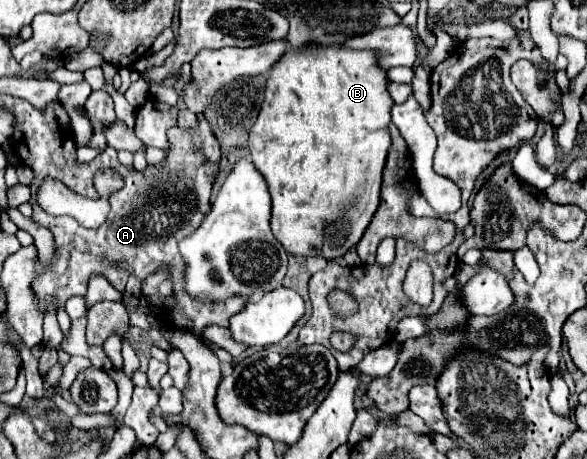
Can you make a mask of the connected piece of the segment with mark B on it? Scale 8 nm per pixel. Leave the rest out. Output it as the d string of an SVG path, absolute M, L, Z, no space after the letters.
M309 45L301 51L287 51L285 57L281 57L279 63L275 63L271 73L267 75L265 101L263 101L259 117L257 117L257 121L255 121L255 125L251 127L251 133L249 133L249 151L251 151L251 159L253 159L255 169L263 175L263 179L269 185L269 193L271 193L271 199L273 199L273 217L271 217L273 235L285 247L285 251L289 251L291 255L325 257L325 259L331 261L331 259L343 257L351 247L355 247L359 243L361 235L365 233L373 213L379 207L381 173L383 173L387 151L389 151L389 145L391 145L387 125L391 123L393 99L389 97L387 85L389 85L387 71L379 67L377 55L373 51L371 53L369 51L353 51L353 49L345 49L345 47L313 47L313 45Z

